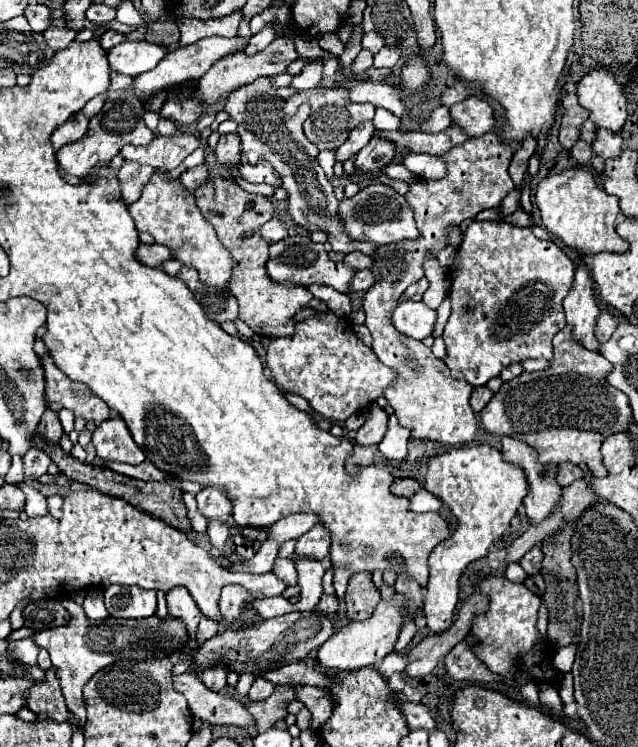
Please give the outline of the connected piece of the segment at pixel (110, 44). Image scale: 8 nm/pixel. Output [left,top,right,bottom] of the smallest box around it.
[100,30,126,50]

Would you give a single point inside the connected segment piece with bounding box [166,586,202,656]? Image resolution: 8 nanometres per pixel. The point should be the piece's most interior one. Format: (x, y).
(180, 604)

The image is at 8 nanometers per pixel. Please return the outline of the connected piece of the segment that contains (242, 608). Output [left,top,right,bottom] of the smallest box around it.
[218,584,258,628]

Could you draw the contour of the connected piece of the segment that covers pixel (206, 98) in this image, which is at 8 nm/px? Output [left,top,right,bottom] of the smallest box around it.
[196,38,298,108]

